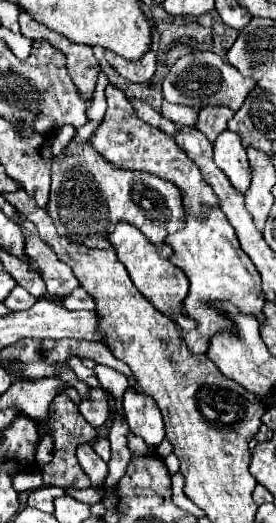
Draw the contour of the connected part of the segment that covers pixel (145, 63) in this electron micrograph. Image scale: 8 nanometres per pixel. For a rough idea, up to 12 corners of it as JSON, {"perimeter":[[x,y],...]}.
{"perimeter":[[152,50],[136,64],[106,52],[106,60],[132,84],[148,84],[156,72]]}

